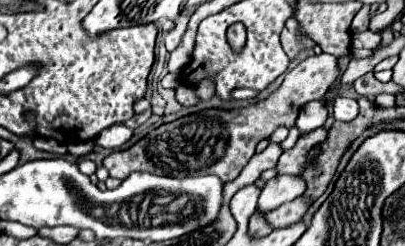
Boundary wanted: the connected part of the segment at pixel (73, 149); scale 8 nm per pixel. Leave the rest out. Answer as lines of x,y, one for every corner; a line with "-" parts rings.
93,140
87,142
76,142
68,145
68,153
76,157
86,156
94,150

